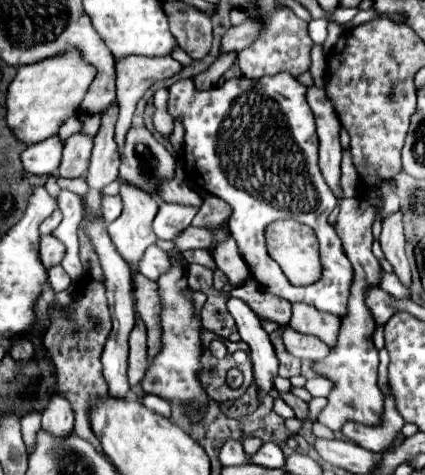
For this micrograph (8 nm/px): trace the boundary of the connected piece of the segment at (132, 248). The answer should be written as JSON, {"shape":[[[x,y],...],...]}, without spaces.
{"shape":[[[122,184],[120,190],[124,210],[120,218],[106,226],[116,250],[128,264],[130,272],[138,272],[138,262],[144,250],[156,242],[156,234],[152,232],[152,220],[158,210],[158,202],[138,188],[130,188]]]}

